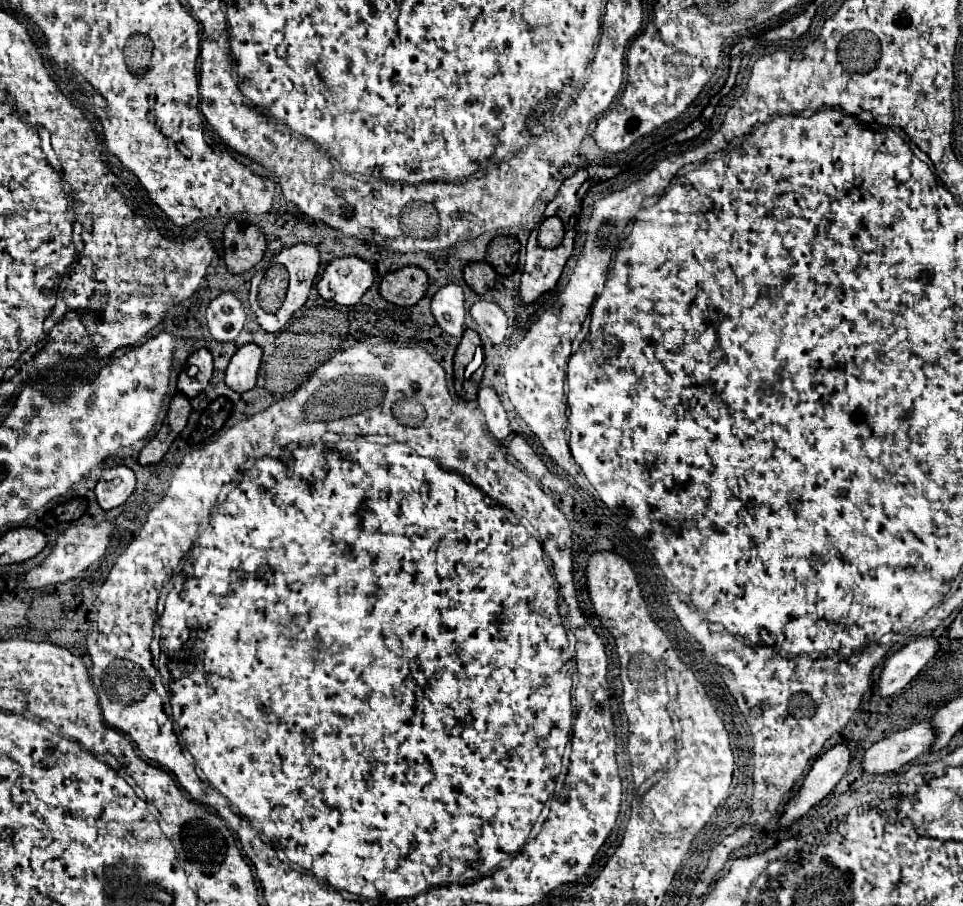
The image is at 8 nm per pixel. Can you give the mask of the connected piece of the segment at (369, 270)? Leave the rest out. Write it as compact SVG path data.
M336 257L318 281L318 293L338 305L356 305L374 283L374 267L356 257Z

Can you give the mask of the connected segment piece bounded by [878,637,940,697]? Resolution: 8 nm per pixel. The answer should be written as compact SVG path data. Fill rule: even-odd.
M916 637L906 647L892 653L882 669L878 689L882 697L890 697L902 691L920 669L938 653L940 641L936 637Z

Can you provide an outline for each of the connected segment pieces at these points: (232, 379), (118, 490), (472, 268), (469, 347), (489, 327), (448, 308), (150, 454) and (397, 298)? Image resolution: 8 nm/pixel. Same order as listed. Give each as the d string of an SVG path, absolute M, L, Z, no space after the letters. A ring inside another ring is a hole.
M256 343L240 347L228 363L226 385L238 393L250 391L256 385L260 361L262 361L262 349Z
M118 465L112 469L106 469L102 473L102 479L96 485L96 499L104 511L114 509L122 505L134 491L136 477L134 471L126 465Z
M486 261L468 263L468 265L464 267L464 281L466 281L478 295L484 295L488 289L494 287L494 283L496 283L496 271L494 271L494 267L490 267L490 263L486 263Z
M466 329L464 335L462 335L462 339L460 339L460 343L458 343L456 355L454 355L454 379L456 381L464 379L464 369L472 361L474 351L476 351L478 345L480 345L478 333L472 331L472 329Z
M476 301L470 307L472 319L482 327L482 331L488 335L492 343L502 343L506 337L508 323L504 321L504 311L500 305L494 305L494 301Z
M450 283L438 289L432 297L432 313L438 325L452 337L460 337L464 331L464 291L460 285Z
M160 433L142 449L142 453L140 453L140 457L138 457L138 461L142 463L142 465L152 465L152 463L158 463L164 455L166 455L166 451L168 451L170 447L168 445L160 445Z
M416 265L388 273L380 283L380 295L400 307L416 305L428 289L428 275Z

